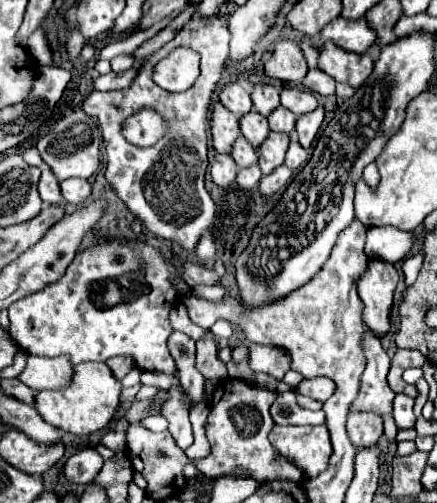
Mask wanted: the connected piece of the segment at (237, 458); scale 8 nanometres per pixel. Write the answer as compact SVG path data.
M246 381L220 383L213 392L210 415L206 423L206 435L212 445L212 453L206 459L198 461L196 467L206 477L226 475L232 469L242 467L246 469L248 477L258 483L276 478L290 479L296 483L302 482L302 471L298 471L296 465L292 465L290 461L282 459L280 453L268 441L268 433L274 427L274 421L268 409L274 403L274 399L276 399L276 393L250 387Z

